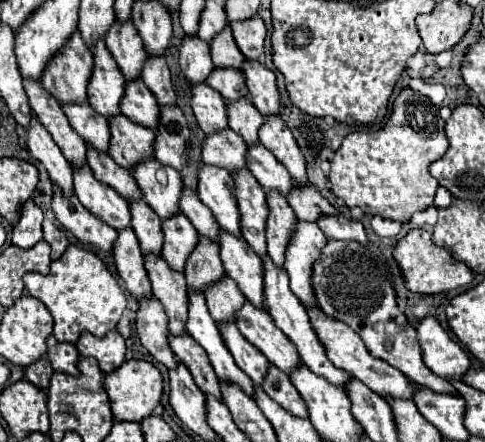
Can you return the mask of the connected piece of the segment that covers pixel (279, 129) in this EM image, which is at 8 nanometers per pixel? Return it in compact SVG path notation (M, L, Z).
M280 116L268 118L262 130L258 132L258 138L276 156L276 160L286 166L286 170L298 184L310 184L308 174L306 174L306 160L302 158L302 150L298 150L294 136L290 134L290 130L286 128Z

